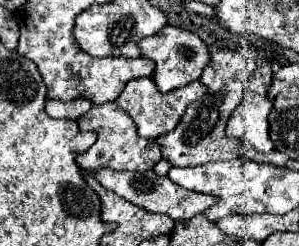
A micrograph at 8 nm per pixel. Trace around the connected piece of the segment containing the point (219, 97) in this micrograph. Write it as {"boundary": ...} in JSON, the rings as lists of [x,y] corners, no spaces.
{"boundary":[[[246,46],[246,50],[214,50],[210,64],[204,68],[200,82],[208,88],[204,98],[188,104],[180,124],[164,134],[162,138],[156,138],[156,142],[162,148],[162,154],[166,160],[170,160],[174,166],[202,166],[212,160],[226,160],[226,158],[236,158],[240,154],[240,140],[228,138],[224,134],[226,128],[226,118],[230,118],[234,106],[240,102],[244,94],[244,86],[248,78],[252,78],[254,70],[258,68],[256,64],[256,48]]]}

